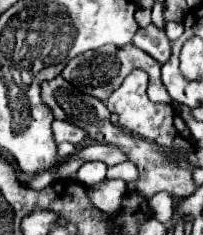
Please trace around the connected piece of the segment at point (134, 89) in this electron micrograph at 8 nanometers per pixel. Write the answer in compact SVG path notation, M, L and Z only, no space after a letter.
M134 69L124 83L110 95L110 99L106 101L106 107L110 109L110 113L118 113L118 123L122 129L150 139L154 143L160 143L162 147L170 147L172 139L176 137L176 129L174 129L174 117L176 117L176 109L170 109L170 105L160 105L160 103L152 103L146 95L146 87L148 87L148 75L142 69Z

